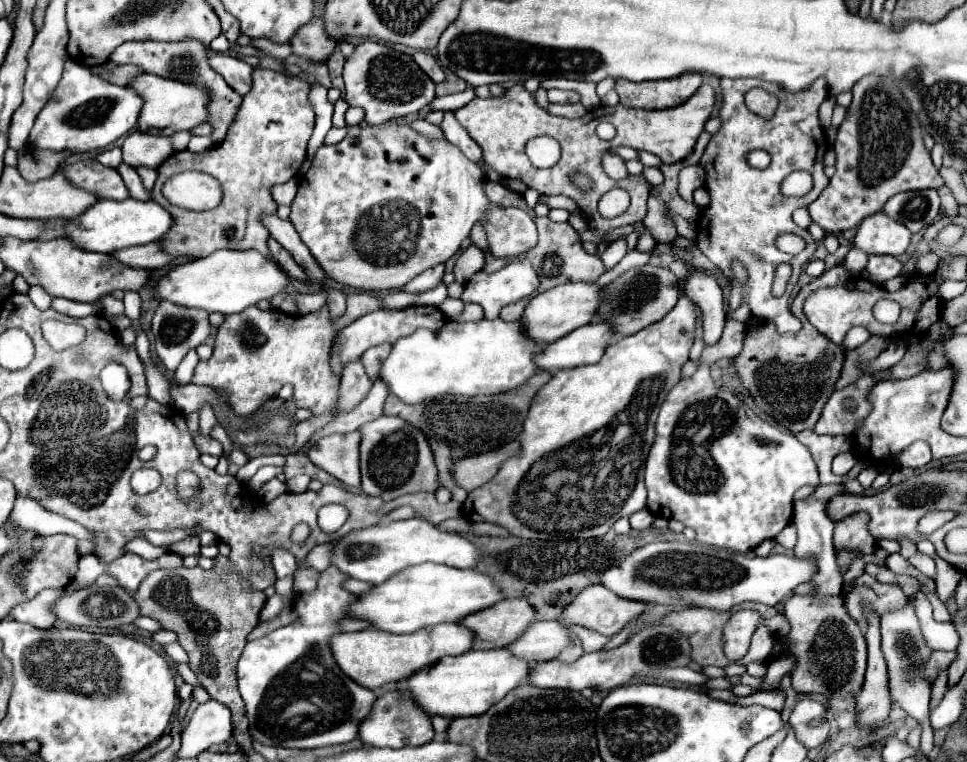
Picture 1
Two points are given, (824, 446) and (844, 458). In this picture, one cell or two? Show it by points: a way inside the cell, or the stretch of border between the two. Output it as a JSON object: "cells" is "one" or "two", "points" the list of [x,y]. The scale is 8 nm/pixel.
{"cells":"two","points":[[854,452],[846,452],[837,455],[832,462],[832,472],[838,476],[846,475],[856,465],[859,459]]}

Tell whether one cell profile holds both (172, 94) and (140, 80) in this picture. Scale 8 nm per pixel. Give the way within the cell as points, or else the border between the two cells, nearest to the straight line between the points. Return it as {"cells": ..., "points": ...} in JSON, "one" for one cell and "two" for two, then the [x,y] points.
{"cells":"one","points":[[155,86]]}

